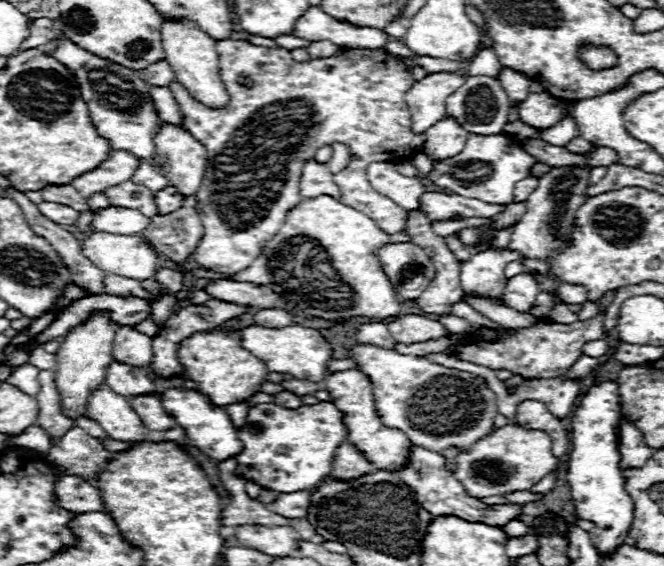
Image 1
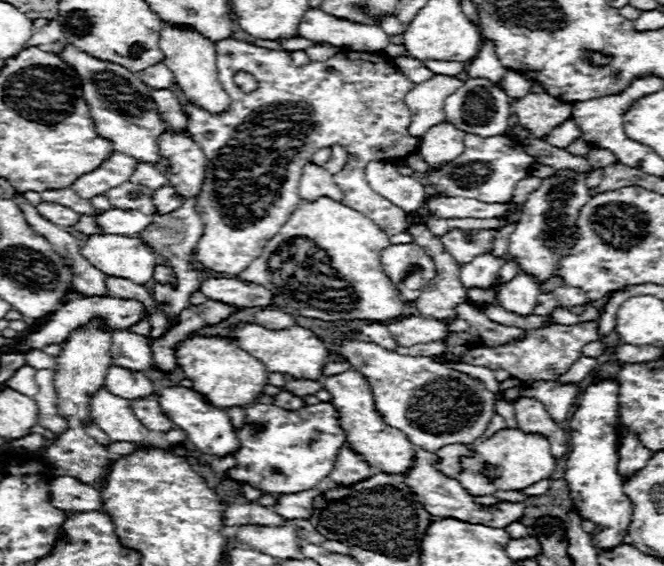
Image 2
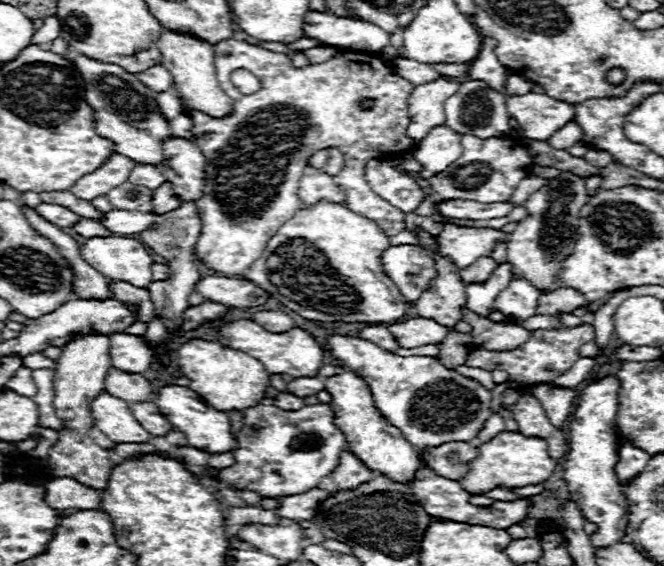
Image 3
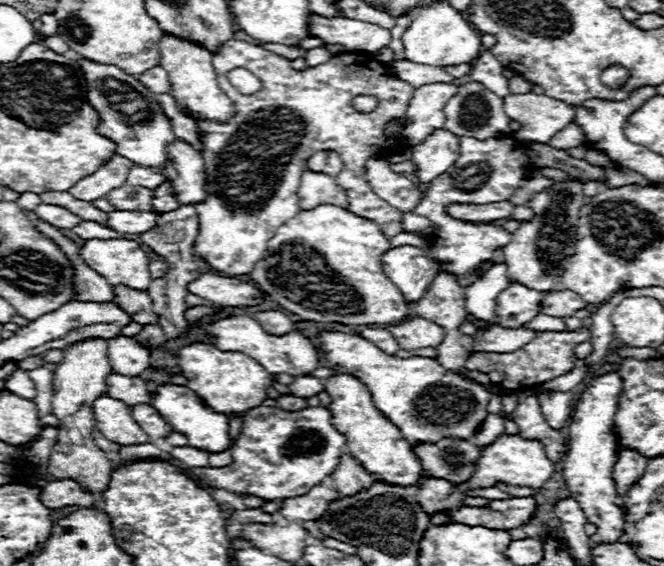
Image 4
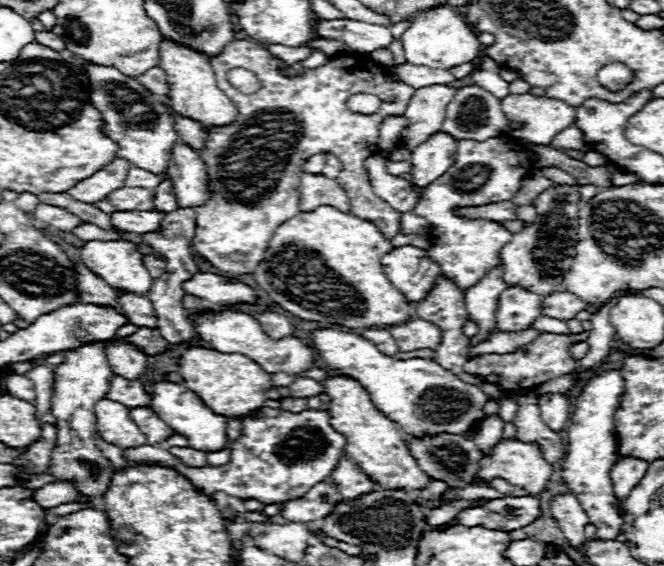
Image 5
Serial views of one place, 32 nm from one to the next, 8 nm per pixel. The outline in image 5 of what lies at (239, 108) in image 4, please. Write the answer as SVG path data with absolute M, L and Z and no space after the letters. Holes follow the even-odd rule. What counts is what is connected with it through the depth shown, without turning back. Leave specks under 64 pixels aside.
M246 40L228 42L224 50L212 58L218 86L238 108L238 116L230 126L206 130L208 138L202 150L212 194L204 206L196 208L198 228L192 246L216 270L232 276L254 272L276 228L300 212L298 188L302 166L312 154L320 152L330 152L342 160L342 170L336 182L350 200L350 212L362 220L378 224L388 240L400 232L402 212L394 210L372 192L364 160L378 154L376 144L380 138L380 124L388 116L402 116L406 112L414 88L404 82L394 82L380 64L362 54L358 56L356 62L360 62L360 66L354 66L354 54L344 54L292 78L284 76L282 70L288 66L278 56L268 52L262 44ZM232 68L252 70L260 78L262 88L254 94L238 92L226 80L226 74ZM354 94L378 96L382 100L380 110L376 114L352 112L346 102Z

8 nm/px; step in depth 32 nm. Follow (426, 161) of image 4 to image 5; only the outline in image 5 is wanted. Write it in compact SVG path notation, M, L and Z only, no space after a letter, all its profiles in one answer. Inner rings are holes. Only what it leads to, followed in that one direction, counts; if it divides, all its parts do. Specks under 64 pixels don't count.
M436 132L424 144L416 146L410 158L410 162L414 164L410 172L414 184L428 186L438 176L442 176L442 172L446 172L454 164L456 150L458 140L446 132Z

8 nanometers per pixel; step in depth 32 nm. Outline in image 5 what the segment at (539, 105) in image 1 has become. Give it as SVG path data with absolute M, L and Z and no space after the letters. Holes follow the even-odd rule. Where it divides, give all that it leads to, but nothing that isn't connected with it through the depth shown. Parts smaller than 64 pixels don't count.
M510 94L506 98L502 98L502 110L506 112L506 118L512 122L522 124L520 130L512 132L512 138L522 142L522 144L550 144L550 140L566 126L574 124L576 112L572 106L554 100L554 98L546 98L546 96L534 96L534 94Z

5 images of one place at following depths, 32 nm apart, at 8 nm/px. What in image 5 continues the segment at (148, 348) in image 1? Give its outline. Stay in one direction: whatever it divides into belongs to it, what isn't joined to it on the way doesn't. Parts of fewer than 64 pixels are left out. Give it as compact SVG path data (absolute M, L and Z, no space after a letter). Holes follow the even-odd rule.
M118 338L110 340L110 346L106 348L106 358L110 360L110 368L114 374L130 376L130 380L134 380L134 376L140 378L148 364L148 356L142 350Z

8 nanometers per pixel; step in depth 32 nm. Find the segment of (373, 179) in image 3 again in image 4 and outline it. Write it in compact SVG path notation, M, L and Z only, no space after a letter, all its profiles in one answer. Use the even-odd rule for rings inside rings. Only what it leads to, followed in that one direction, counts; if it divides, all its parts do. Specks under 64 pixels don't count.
M370 158L366 162L366 180L382 200L394 204L394 208L406 213L414 210L416 202L422 200L420 188L406 176L390 170L384 158Z

